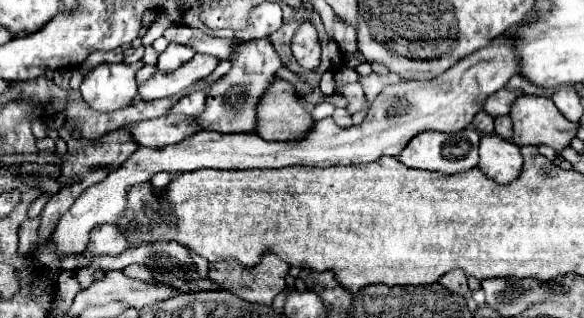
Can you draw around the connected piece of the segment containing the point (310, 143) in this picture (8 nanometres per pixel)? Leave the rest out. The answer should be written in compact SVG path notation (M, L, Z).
M519 26L509 28L507 34L495 38L489 46L473 52L471 56L459 60L453 68L443 72L439 78L429 82L401 82L395 86L383 88L367 110L365 120L359 126L339 128L331 118L315 122L311 136L305 140L295 140L291 144L267 142L257 134L231 134L223 136L219 132L197 132L179 144L163 148L137 148L127 162L109 176L93 186L89 186L75 204L63 214L55 228L55 242L59 254L81 254L87 248L89 232L103 224L117 224L127 206L127 190L135 184L143 184L153 178L157 172L193 172L201 168L217 170L243 170L243 168L285 168L285 166L351 166L351 164L369 164L381 156L399 156L405 144L419 132L437 130L437 132L457 132L471 124L473 116L481 110L483 100L503 88L507 80L521 70L521 60L515 48L515 34Z

